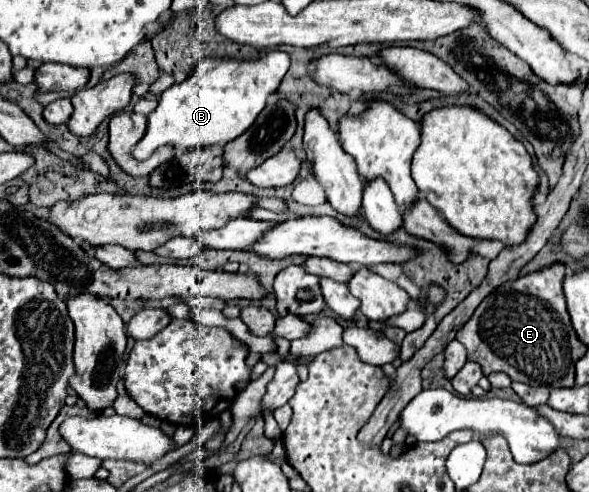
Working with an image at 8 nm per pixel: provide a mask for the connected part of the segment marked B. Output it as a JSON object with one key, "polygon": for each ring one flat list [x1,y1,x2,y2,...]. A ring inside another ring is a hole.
{"polygon":[[279,49,267,51,265,55,261,55,257,59,229,59,229,57,205,57,205,59,201,59,199,65,195,67,195,71,183,83,175,83,173,87,169,87,161,95,157,109,153,113,149,113,149,117,147,117,149,119,147,133,141,139,141,143,137,143,139,147,133,149,133,157,135,159,147,159,161,145,173,145,179,151,193,149,193,147,227,145,229,141,233,141,235,137,239,137,241,133,245,133,253,125,257,115,265,109,267,97,277,91,287,69,289,69,289,55,279,51]]}

